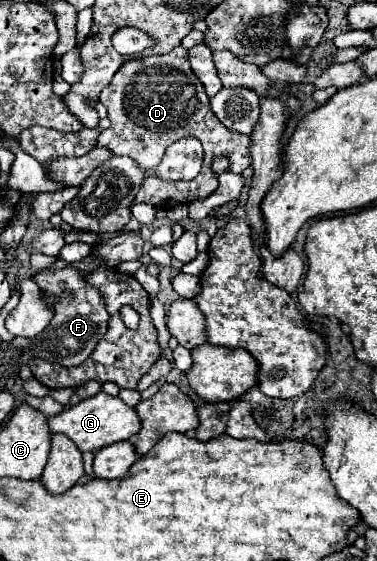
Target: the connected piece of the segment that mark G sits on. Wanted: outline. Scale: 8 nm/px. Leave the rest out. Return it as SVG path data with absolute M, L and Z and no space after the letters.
M97 393L91 399L85 399L65 411L61 411L55 417L47 419L51 433L67 435L81 451L99 451L107 445L113 445L117 441L129 441L137 435L137 429L141 429L141 421L135 413L135 409L127 407L119 397L111 397L107 393Z

